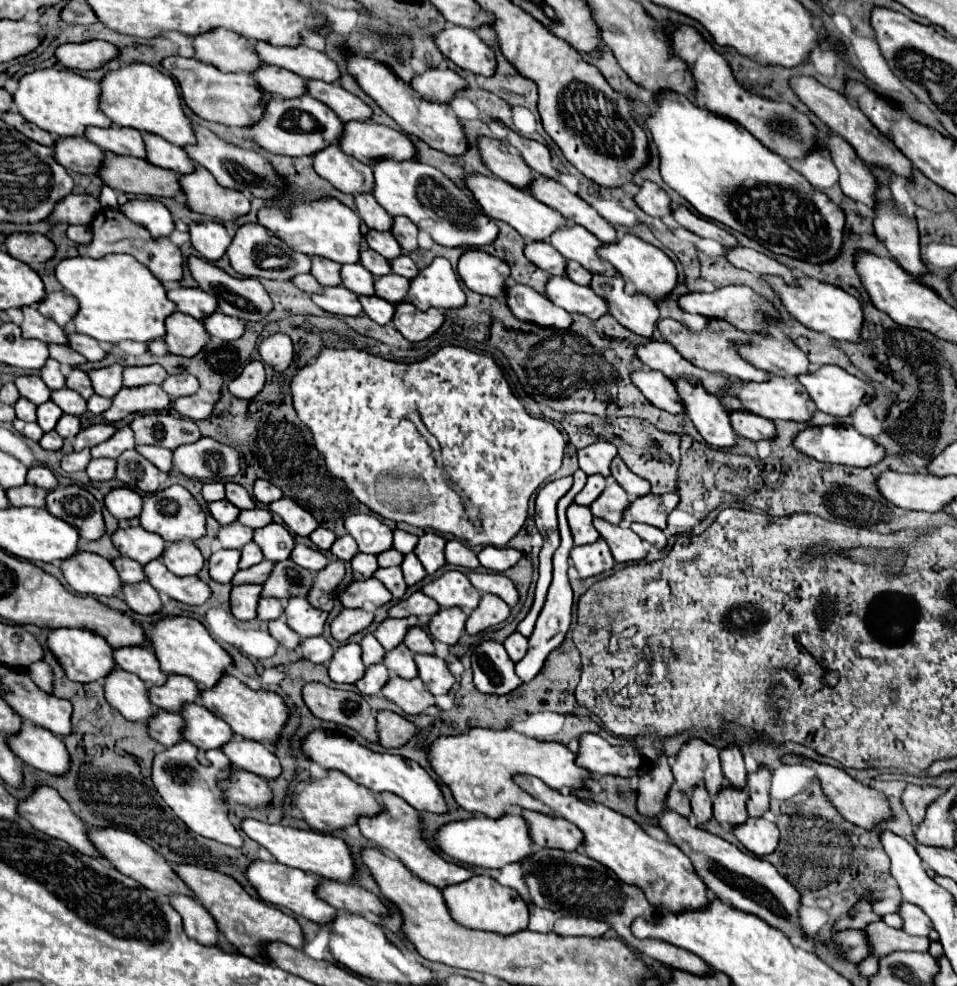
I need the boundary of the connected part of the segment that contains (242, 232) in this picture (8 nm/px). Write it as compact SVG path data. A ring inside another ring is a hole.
M243 224L237 228L235 238L231 246L227 248L227 256L235 272L243 276L253 276L253 278L269 278L269 280L291 280L295 274L309 272L309 256L293 252L287 244L283 244L273 232L269 232L261 224Z

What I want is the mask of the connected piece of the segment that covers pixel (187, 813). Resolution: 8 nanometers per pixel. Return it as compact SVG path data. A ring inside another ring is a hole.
M181 740L177 744L173 744L171 748L165 748L163 752L155 754L153 758L153 768L151 768L151 780L153 786L157 788L157 792L161 794L161 798L165 800L165 804L199 836L217 840L221 844L229 844L229 846L241 846L241 834L237 832L237 828L229 822L227 818L227 808L225 808L225 798L223 792L217 786L217 780L227 776L231 762L227 760L227 756L223 756L219 750L211 752L211 768L203 766L203 762L199 760L201 750L187 742Z

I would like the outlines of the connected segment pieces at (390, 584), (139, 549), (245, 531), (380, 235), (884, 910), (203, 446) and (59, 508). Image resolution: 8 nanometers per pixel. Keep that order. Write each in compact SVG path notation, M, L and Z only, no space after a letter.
M399 566L379 568L373 576L393 594L393 600L401 600L403 598L405 590L407 590L407 584L403 580L403 574L401 574L401 568Z
M141 526L117 528L111 534L111 542L121 552L121 556L133 558L139 564L147 564L149 560L159 558L165 548L165 540L161 540L161 536L147 532Z
M231 522L231 524L219 528L217 540L221 542L223 548L237 548L237 550L241 550L247 542L253 540L253 528L247 528L243 524Z
M369 230L365 234L365 240L369 244L369 248L373 248L375 252L379 252L381 256L385 256L387 260L393 260L397 256L403 254L401 246L397 244L397 240L393 238L391 232L379 232L379 230Z
M897 894L895 898L885 898L885 900L879 900L875 904L871 904L873 912L877 916L883 916L883 914L889 914L889 912L897 912L897 904L901 904L901 896Z
M199 438L193 444L183 444L173 450L173 466L187 478L225 482L227 478L231 478L239 472L239 454L235 452L235 448L221 444L213 438Z
M75 484L49 490L45 496L45 508L73 526L83 540L97 540L105 530L101 504L93 494Z

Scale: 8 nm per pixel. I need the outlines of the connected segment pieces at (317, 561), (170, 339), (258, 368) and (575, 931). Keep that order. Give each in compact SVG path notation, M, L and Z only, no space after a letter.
M295 544L293 552L291 552L291 560L295 564L307 568L307 570L313 570L313 572L325 568L325 564L329 562L319 550L313 550L313 548L305 546L305 544Z
M173 312L171 316L167 316L169 320L165 320L165 340L169 344L169 352L179 354L179 356L195 356L205 340L209 340L209 334L205 332L203 324L183 312Z
M259 360L249 362L243 372L229 382L229 392L237 398L245 398L251 400L265 384L265 368Z
M563 916L555 922L553 932L557 936L587 936L587 938L599 938L609 930L609 926L601 920L583 918L583 916Z

